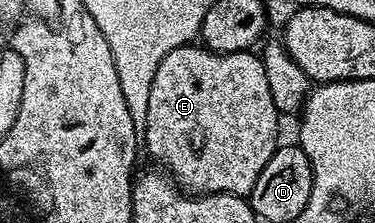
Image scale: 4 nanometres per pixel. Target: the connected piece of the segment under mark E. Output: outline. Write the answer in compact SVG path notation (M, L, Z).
M205 46L190 51L185 47L169 52L152 78L152 90L146 95L145 151L147 148L187 193L227 192L249 197L260 170L280 147L280 113L268 90L261 55L250 50L212 52Z

